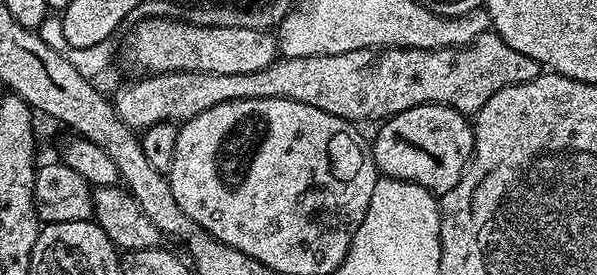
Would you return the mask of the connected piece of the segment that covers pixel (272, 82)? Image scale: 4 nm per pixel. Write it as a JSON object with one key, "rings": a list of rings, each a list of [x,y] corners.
{"rings":[[[488,31],[482,33],[473,39],[467,45],[457,45],[449,49],[400,49],[398,47],[368,47],[366,49],[354,49],[353,51],[345,51],[337,55],[329,55],[328,53],[318,53],[312,57],[292,57],[290,55],[280,56],[269,67],[265,67],[265,71],[252,71],[250,75],[213,75],[212,73],[198,73],[197,71],[177,71],[176,73],[152,73],[150,75],[140,76],[138,79],[131,79],[128,85],[120,87],[116,93],[113,93],[113,104],[115,110],[119,112],[119,117],[133,131],[146,131],[153,129],[162,121],[170,121],[172,123],[182,123],[193,119],[197,115],[201,115],[203,111],[209,111],[209,107],[217,107],[219,103],[229,103],[230,101],[240,101],[241,99],[293,99],[297,103],[305,103],[309,107],[317,107],[317,111],[325,111],[334,117],[340,117],[352,123],[360,123],[359,121],[375,121],[374,123],[382,122],[388,117],[397,115],[401,111],[409,111],[409,107],[421,107],[422,105],[447,105],[450,109],[456,109],[458,113],[464,115],[474,115],[478,113],[481,107],[485,107],[485,103],[497,91],[501,91],[501,87],[509,87],[517,83],[529,83],[533,79],[537,79],[541,72],[541,66],[537,63],[537,59],[529,59],[529,55],[521,55],[521,51],[513,51],[513,47],[509,47],[509,43],[505,43],[505,39],[501,39],[498,33]]]}

